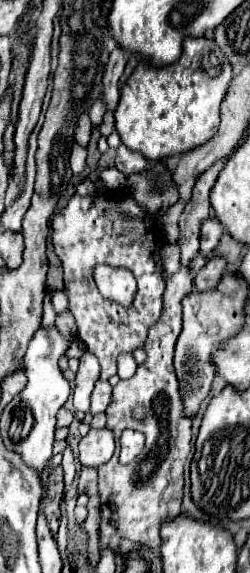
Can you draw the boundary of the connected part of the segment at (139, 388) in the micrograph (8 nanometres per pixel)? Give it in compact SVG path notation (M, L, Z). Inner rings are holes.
M230 156L222 158L222 162L216 162L198 178L194 184L194 198L186 204L186 210L182 212L180 222L180 268L176 274L166 276L166 292L164 292L164 310L160 320L152 326L148 332L148 338L144 342L146 360L138 364L136 374L130 380L120 380L112 390L112 402L106 408L108 428L116 434L116 452L110 462L98 466L98 494L100 494L100 546L106 550L110 548L114 554L120 550L122 540L136 542L138 546L158 552L160 550L160 522L170 520L178 516L180 504L182 504L182 488L184 488L184 474L174 464L178 464L178 424L182 420L182 404L178 394L178 380L172 366L174 356L174 344L178 340L178 334L182 330L182 298L192 292L192 276L190 276L190 262L198 254L198 238L200 238L200 226L210 216L210 202L208 194L222 172L226 160ZM134 408L144 408L144 418L134 418ZM122 430L138 430L146 436L146 446L140 456L136 456L130 464L118 462L118 438Z

